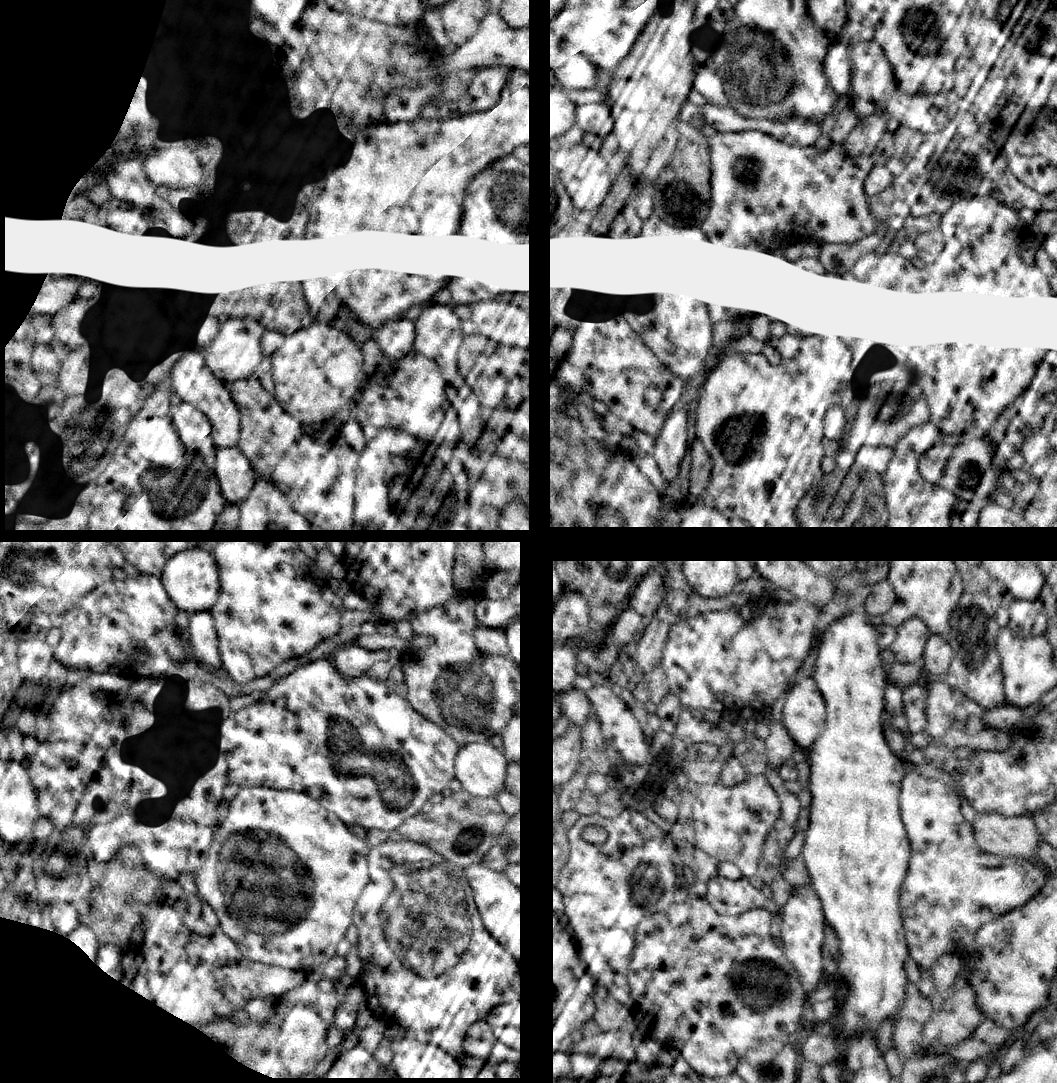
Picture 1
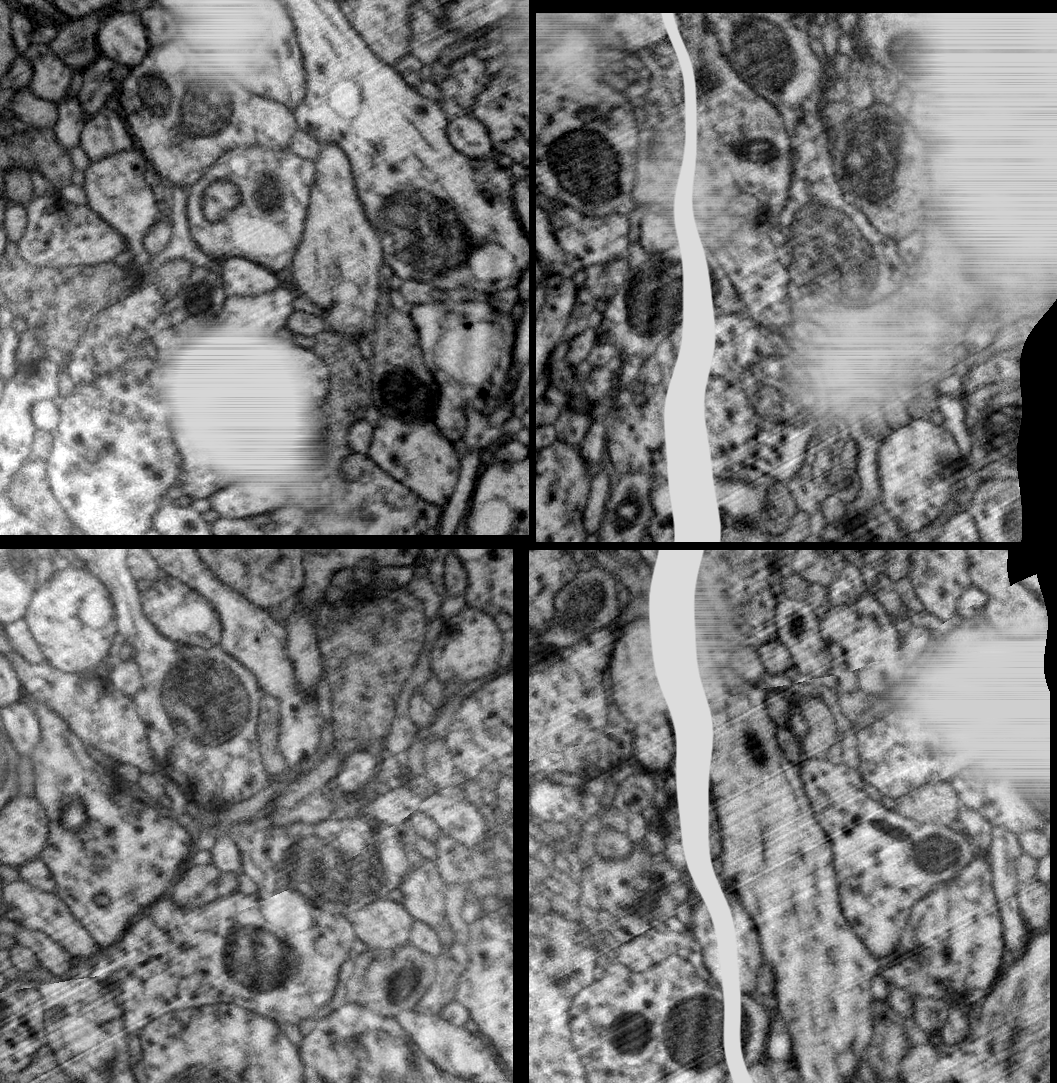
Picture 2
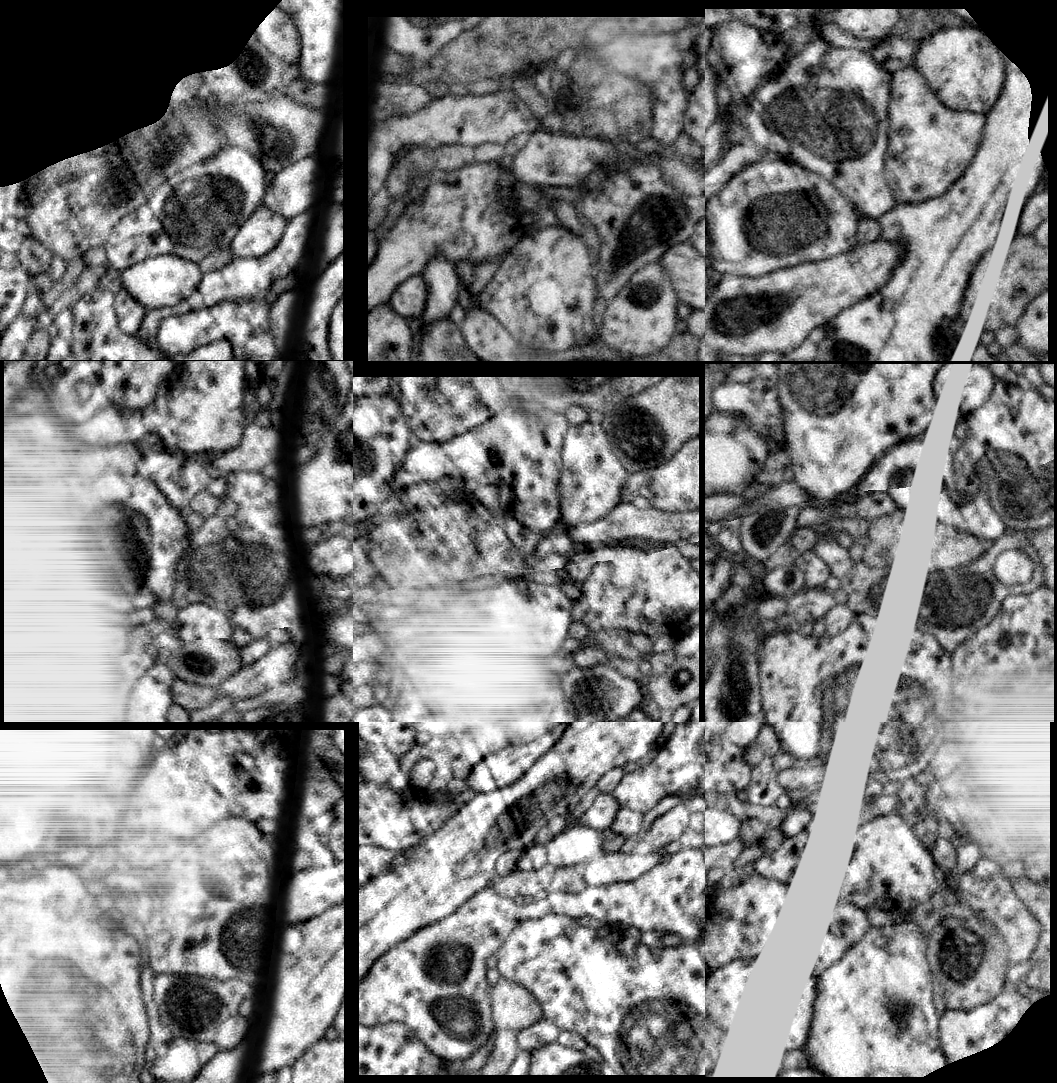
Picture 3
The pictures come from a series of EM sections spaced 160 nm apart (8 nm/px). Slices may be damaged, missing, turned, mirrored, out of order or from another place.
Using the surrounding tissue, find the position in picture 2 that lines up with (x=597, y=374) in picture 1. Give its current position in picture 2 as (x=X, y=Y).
(x=358, y=523)

